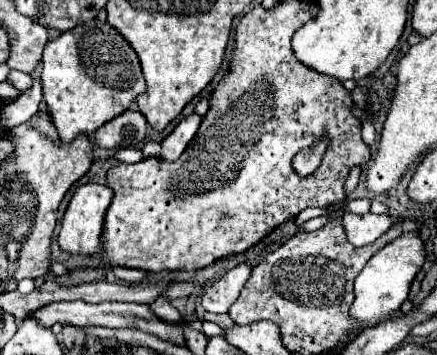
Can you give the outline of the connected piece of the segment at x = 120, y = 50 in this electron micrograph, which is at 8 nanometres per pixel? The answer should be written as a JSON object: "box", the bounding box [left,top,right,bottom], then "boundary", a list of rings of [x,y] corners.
{"box":[41,20,145,142],"boundary":[[[91,20],[57,40],[47,42],[41,70],[43,102],[59,132],[61,142],[71,142],[79,134],[93,134],[105,122],[119,116],[145,92],[141,64],[127,40],[105,20]]]}

